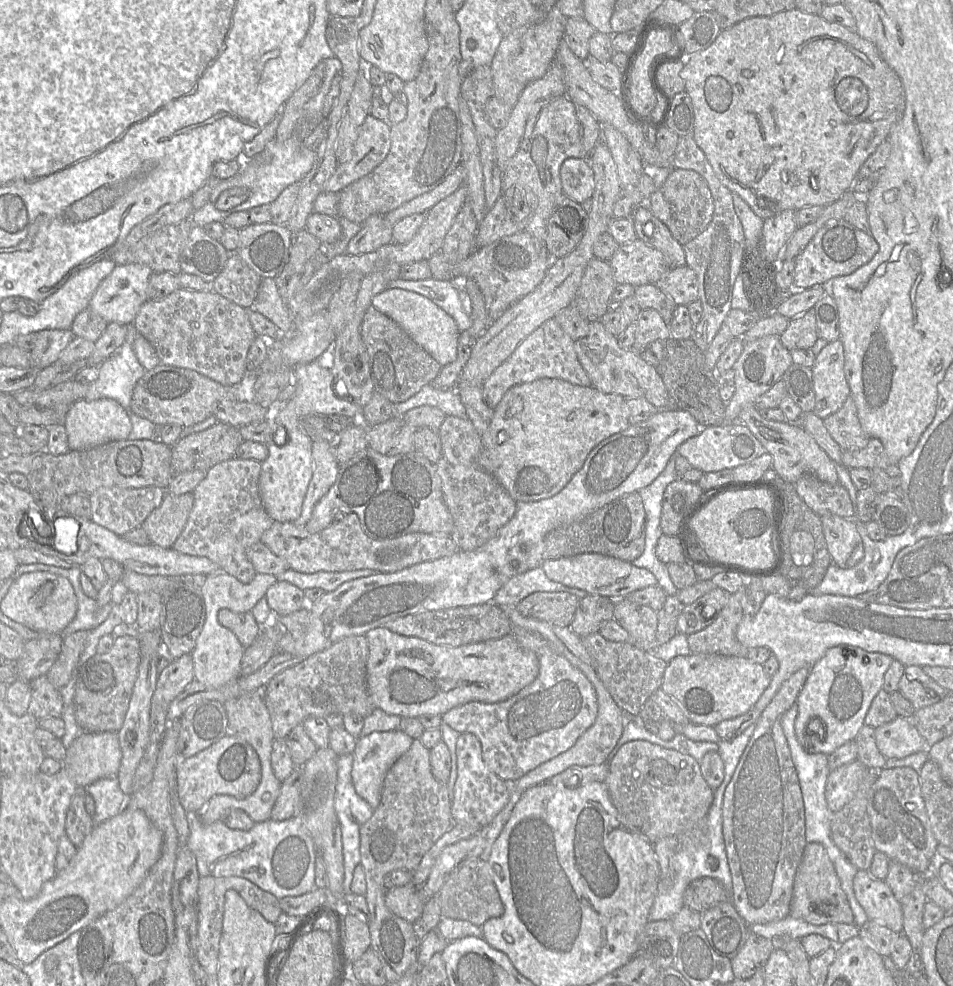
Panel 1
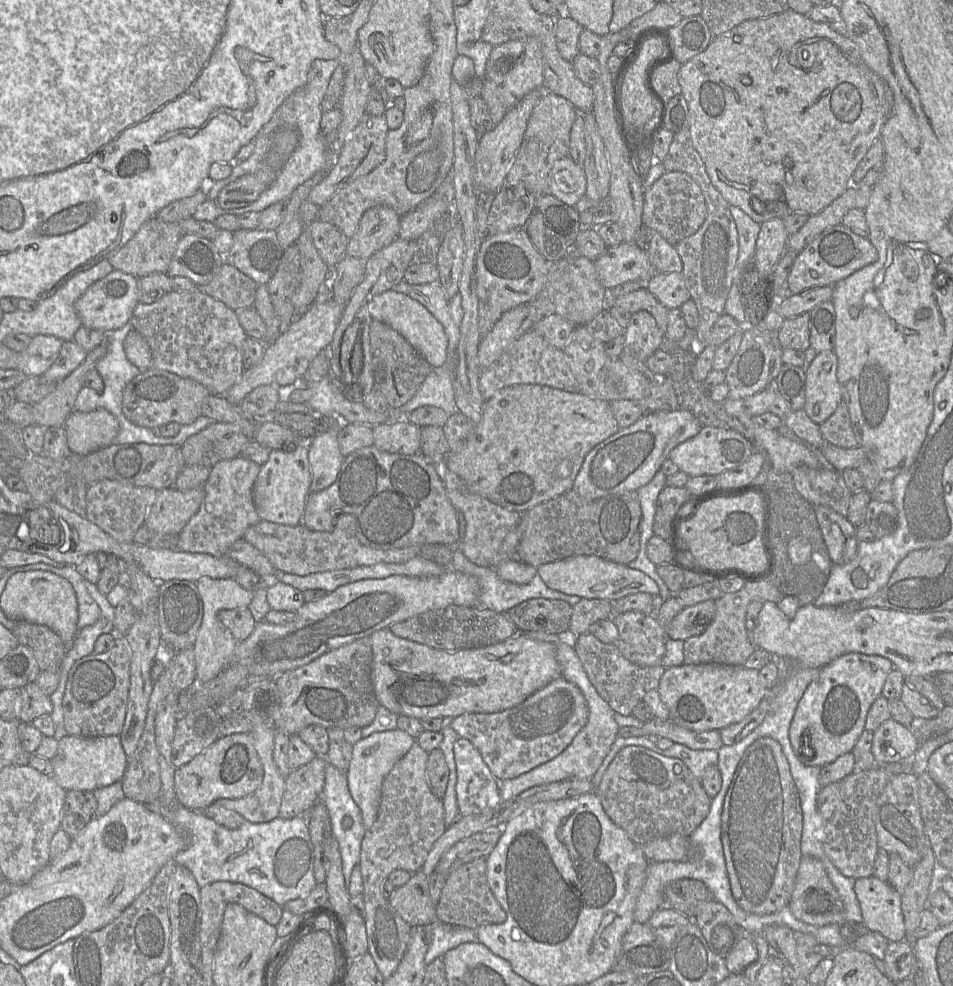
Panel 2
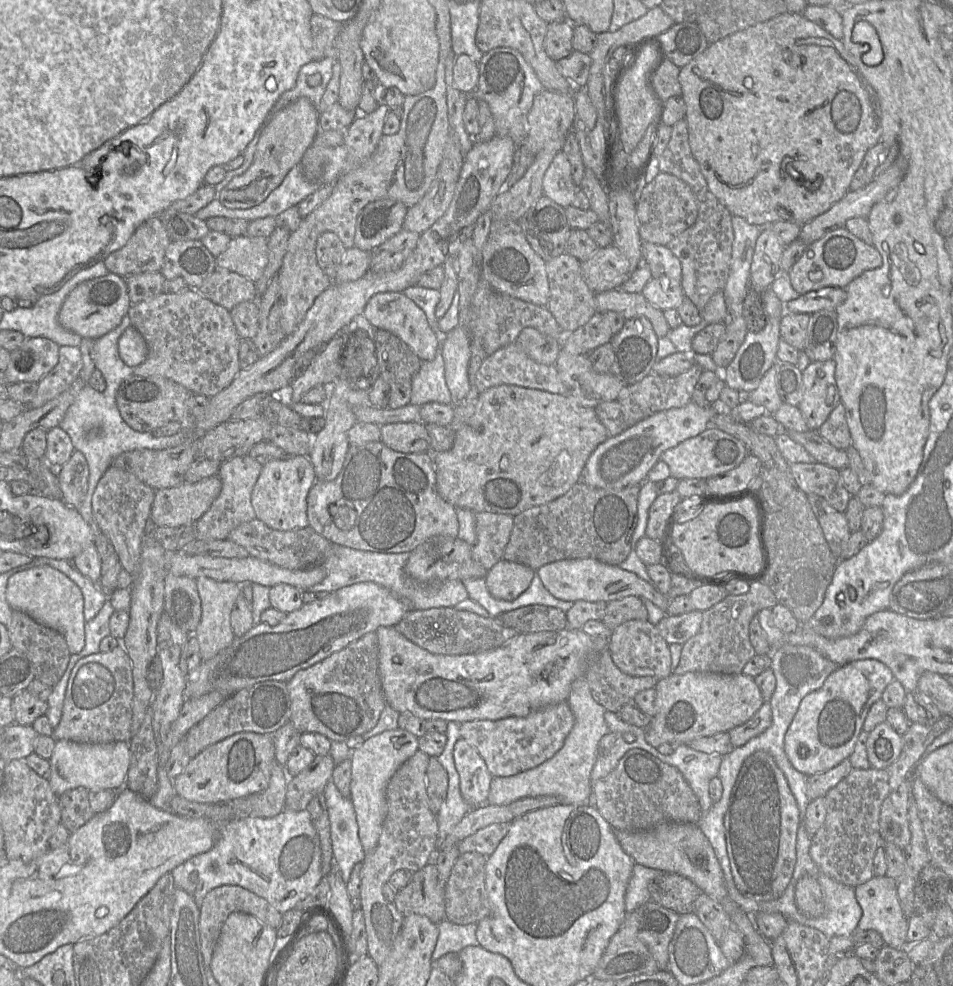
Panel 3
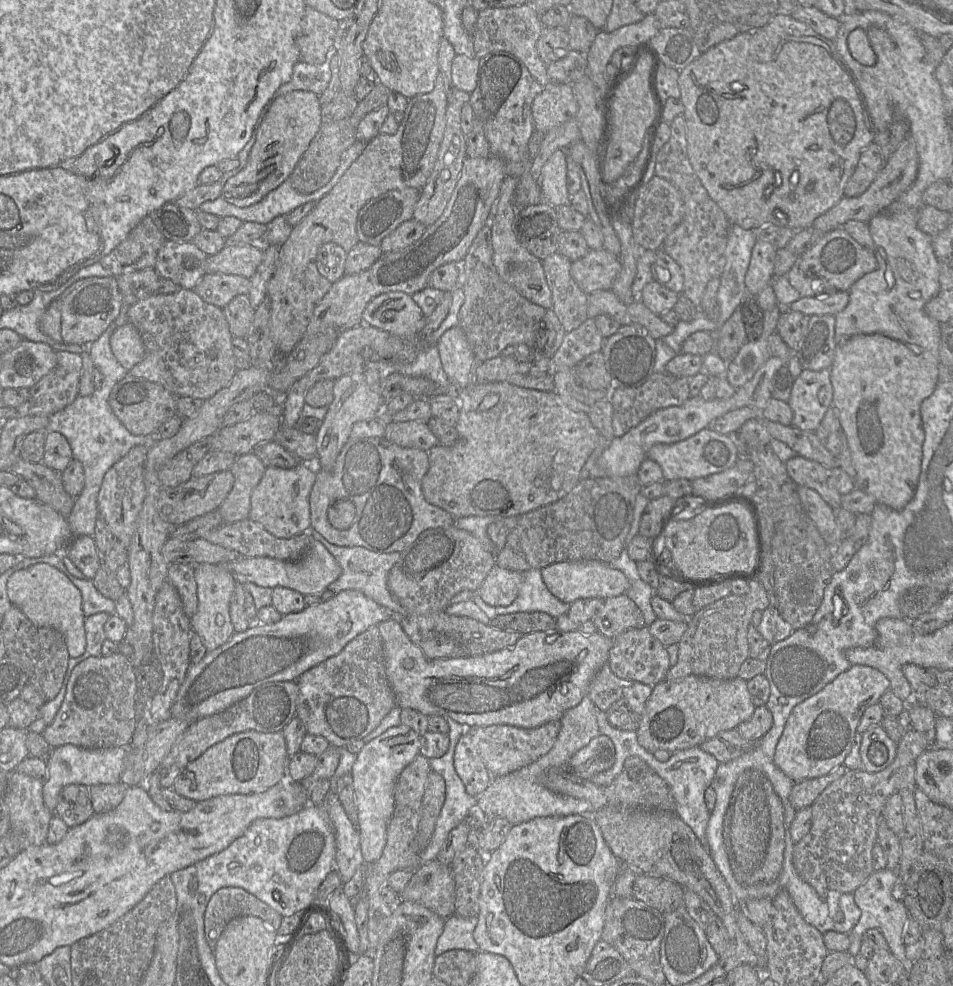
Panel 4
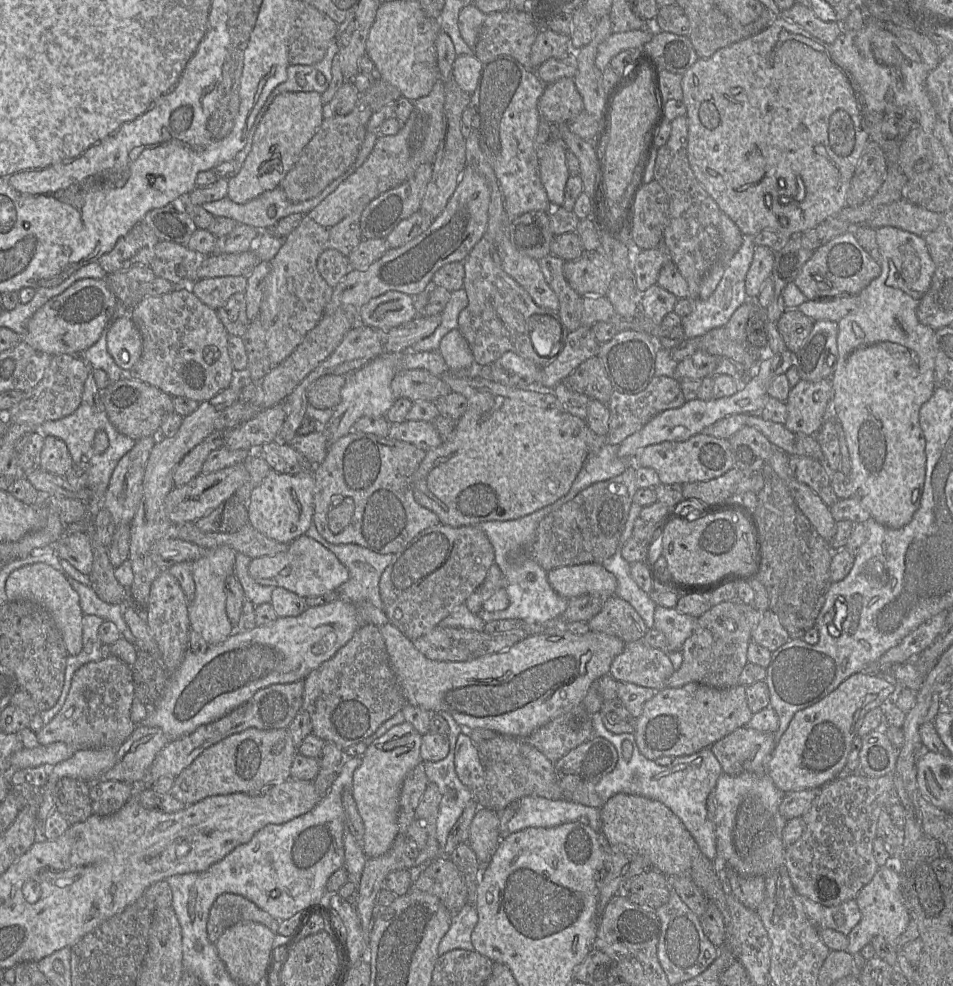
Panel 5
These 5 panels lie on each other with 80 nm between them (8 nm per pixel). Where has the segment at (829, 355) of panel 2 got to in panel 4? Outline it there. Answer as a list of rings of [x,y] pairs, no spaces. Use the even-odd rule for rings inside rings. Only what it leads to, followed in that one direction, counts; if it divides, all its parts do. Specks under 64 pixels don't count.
[[[829,368],[820,371],[804,369],[796,378],[789,406],[793,412],[792,426],[815,432],[832,406],[833,386]]]

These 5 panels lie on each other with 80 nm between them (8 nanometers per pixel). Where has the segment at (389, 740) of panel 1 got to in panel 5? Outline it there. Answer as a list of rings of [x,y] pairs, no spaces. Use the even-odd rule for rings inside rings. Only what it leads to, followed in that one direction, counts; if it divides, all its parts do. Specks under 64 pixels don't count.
[[[403,722],[396,725],[367,747],[360,766],[353,774],[351,794],[364,825],[362,850],[367,859],[385,854],[399,833],[398,812],[401,788],[406,776],[422,761],[421,741],[421,734],[410,723]]]

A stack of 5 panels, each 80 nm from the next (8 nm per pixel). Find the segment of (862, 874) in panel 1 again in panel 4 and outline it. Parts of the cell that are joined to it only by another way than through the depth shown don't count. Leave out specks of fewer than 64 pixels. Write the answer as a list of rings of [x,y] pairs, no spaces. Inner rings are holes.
[[[885,868],[883,870],[874,871],[870,877],[854,891],[854,900],[861,910],[861,917],[858,923],[850,931],[850,946],[848,952],[855,956],[859,954],[859,950],[863,941],[864,933],[869,929],[880,930],[889,946],[889,951],[901,962],[908,963],[903,941],[903,931],[910,916],[904,903],[899,899],[898,895],[898,873],[897,871]]]

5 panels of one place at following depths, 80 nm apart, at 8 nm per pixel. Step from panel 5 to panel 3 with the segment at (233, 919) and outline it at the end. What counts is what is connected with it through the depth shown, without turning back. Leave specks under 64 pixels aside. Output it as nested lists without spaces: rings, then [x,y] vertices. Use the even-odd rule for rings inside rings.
[[[222,885],[209,891],[200,907],[200,940],[205,967],[209,967],[213,952],[220,936],[222,926],[233,912],[243,912],[255,916],[264,924],[278,929],[282,922],[282,914],[267,900],[238,885]]]

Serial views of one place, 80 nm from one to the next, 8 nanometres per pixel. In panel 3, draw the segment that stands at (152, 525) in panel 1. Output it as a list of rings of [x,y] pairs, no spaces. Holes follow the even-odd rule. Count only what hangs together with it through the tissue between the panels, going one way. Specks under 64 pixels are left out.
[[[218,475],[196,483],[155,491],[150,522],[155,527],[180,527],[194,524],[210,508],[222,489]]]

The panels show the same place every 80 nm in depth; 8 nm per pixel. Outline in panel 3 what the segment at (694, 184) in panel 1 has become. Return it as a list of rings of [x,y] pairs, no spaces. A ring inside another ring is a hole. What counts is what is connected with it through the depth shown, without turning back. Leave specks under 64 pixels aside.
[[[660,172],[642,188],[637,202],[640,237],[643,242],[667,246],[696,222],[698,211],[699,203],[691,188],[678,177]]]

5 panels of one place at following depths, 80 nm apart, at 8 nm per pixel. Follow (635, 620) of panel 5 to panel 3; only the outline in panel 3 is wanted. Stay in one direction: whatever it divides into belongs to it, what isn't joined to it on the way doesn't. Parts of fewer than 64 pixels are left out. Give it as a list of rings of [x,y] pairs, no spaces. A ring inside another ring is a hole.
[[[627,596],[607,603],[602,622],[611,630],[629,620],[647,620],[648,612],[638,596]]]

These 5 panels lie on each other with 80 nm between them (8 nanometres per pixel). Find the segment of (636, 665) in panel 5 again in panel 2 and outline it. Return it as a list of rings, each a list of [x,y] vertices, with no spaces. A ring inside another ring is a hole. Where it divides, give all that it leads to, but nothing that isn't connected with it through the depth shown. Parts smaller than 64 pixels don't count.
[[[628,611],[612,619],[618,629],[618,639],[614,644],[626,659],[639,666],[661,665],[668,637],[655,617],[639,611]]]

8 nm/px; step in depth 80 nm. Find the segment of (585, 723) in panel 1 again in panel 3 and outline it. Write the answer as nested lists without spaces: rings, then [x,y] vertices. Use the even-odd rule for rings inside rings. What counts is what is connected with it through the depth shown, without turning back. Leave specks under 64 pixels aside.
[[[567,701],[545,706],[526,717],[475,720],[461,723],[460,736],[483,758],[493,777],[509,777],[532,769],[553,757],[564,745],[575,718]]]

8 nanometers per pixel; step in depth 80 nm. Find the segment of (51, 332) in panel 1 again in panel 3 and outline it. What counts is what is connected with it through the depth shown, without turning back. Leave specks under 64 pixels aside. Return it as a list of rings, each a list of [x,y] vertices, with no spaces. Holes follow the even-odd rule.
[[[44,337],[26,338],[15,350],[10,352],[10,361],[4,374],[7,385],[18,382],[38,382],[50,372],[58,363],[60,346]]]

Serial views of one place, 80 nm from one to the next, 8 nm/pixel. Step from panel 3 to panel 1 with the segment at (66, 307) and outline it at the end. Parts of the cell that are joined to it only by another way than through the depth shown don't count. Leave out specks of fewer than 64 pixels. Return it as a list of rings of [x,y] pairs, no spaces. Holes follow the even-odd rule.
[[[143,264],[116,265],[97,288],[89,302],[89,308],[107,323],[133,324],[140,307],[148,301],[147,287],[152,274],[153,271]]]

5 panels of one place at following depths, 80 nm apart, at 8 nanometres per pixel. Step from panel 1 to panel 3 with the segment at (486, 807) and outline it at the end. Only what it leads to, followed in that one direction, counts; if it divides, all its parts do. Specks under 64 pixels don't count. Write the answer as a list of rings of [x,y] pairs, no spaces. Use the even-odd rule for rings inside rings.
[[[463,738],[455,743],[453,756],[460,779],[460,792],[463,799],[471,808],[487,804],[493,776],[483,758]]]

